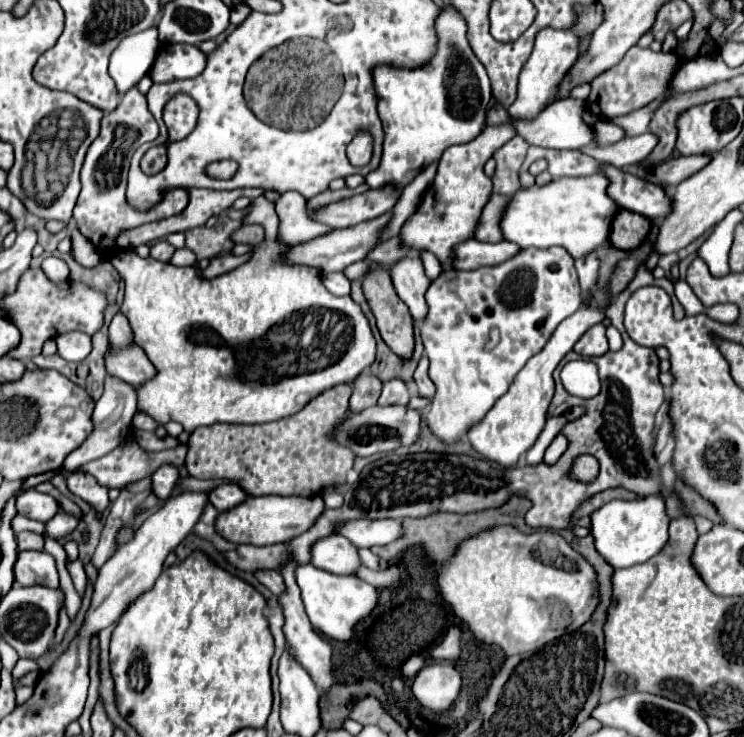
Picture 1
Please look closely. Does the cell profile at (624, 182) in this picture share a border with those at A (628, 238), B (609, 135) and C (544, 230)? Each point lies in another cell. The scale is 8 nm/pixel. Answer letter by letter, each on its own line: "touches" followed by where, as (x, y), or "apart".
A: touches (636, 212)
B: apart
C: touches (607, 191)

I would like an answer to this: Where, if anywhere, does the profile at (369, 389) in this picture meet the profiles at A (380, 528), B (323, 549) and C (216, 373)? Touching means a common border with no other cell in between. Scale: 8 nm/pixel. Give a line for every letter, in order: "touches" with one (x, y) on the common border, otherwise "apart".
A: apart
B: apart
C: touches (357, 375)

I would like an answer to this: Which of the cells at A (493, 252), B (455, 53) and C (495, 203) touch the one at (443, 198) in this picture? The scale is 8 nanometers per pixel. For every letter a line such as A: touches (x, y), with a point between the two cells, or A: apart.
A: touches (454, 246)
B: touches (460, 143)
C: touches (479, 215)

